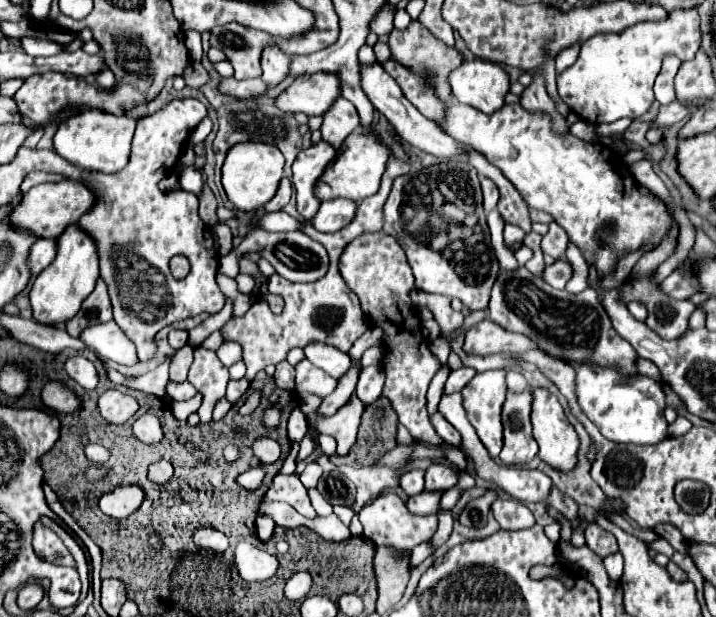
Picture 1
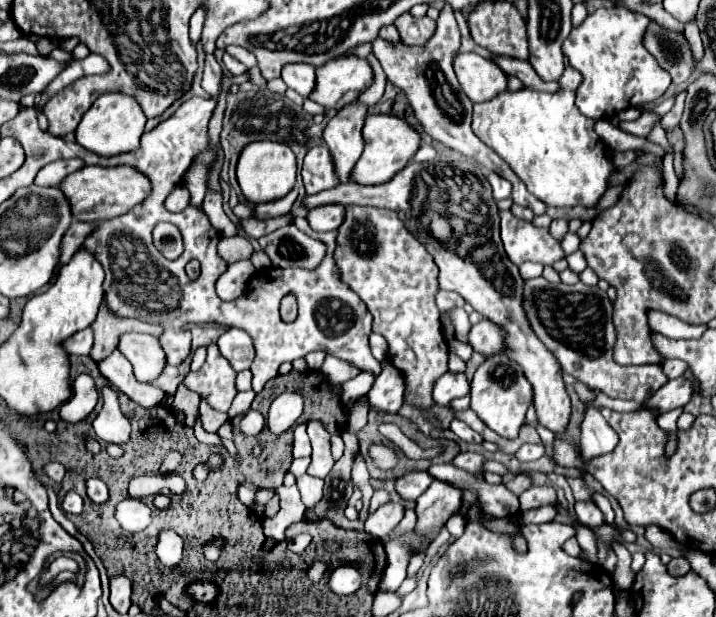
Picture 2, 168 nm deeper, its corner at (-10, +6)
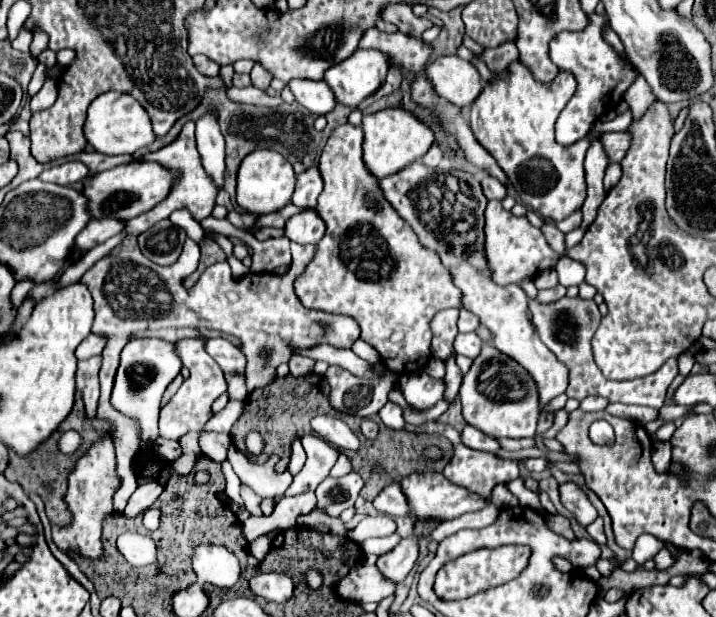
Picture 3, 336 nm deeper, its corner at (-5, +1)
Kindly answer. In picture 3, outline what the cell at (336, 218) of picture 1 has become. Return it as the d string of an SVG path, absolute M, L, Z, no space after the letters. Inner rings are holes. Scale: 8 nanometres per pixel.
M302 211L288 219L286 223L286 237L296 243L318 243L324 237L326 223L322 223L322 217L316 215L316 211Z

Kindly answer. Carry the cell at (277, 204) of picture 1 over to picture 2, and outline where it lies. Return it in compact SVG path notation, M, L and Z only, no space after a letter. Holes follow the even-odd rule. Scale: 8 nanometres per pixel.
M293 188L287 196L279 198L279 200L271 200L271 202L265 202L265 204L257 204L253 208L253 218L277 218L277 216L283 216L287 212L291 212L291 206L293 202L297 200L297 188Z

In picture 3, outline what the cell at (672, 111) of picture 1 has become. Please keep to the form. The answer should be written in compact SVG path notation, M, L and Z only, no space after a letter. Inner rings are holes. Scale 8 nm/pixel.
M622 131L622 133L604 133L600 137L608 157L610 157L610 163L620 163L626 155L626 151L630 149L630 133L628 131Z

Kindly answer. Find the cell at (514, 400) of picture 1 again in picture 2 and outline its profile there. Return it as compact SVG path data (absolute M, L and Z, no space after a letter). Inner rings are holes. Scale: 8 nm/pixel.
M521 446L515 456L521 462L531 462L531 460L539 460L543 454L545 454L545 448L543 446Z

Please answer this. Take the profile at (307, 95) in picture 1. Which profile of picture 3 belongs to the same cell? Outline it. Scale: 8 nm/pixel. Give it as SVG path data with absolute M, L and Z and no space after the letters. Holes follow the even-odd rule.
M358 49L346 61L330 67L324 81L344 107L358 107L368 95L384 85L390 65L384 53L374 49Z

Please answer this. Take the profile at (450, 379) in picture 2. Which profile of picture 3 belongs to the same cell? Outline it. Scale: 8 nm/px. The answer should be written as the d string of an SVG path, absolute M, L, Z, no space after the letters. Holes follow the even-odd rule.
M426 371L400 375L400 389L404 399L416 409L430 409L444 399L444 379L434 379Z

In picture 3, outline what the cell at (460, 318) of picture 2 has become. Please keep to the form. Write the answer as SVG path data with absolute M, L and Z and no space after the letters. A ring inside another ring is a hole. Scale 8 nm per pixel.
M453 351L452 355L444 361L446 363L446 393L444 393L444 399L446 401L452 401L460 389L460 383L462 383L463 374L461 373L458 365L456 365L456 352Z

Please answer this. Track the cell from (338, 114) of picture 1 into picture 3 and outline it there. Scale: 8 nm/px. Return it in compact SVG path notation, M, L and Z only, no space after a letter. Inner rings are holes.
M352 123L336 127L326 141L318 167L324 179L324 191L318 197L316 211L326 223L326 235L318 243L316 257L294 283L300 301L310 309L354 317L362 329L360 337L380 353L388 371L410 373L424 369L430 359L430 321L440 309L460 307L462 293L454 287L450 271L442 267L438 255L418 243L412 227L404 223L404 219L398 217L382 197L376 179L368 173L362 161L362 127Z

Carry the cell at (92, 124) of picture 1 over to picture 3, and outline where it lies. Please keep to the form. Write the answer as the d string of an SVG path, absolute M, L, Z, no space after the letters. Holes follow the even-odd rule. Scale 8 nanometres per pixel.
M118 91L102 93L90 103L88 117L84 123L84 137L94 151L106 153L106 155L122 155L122 153L132 155L140 147L156 139L152 125L150 125L150 117L144 111L144 107L132 95L118 93Z

